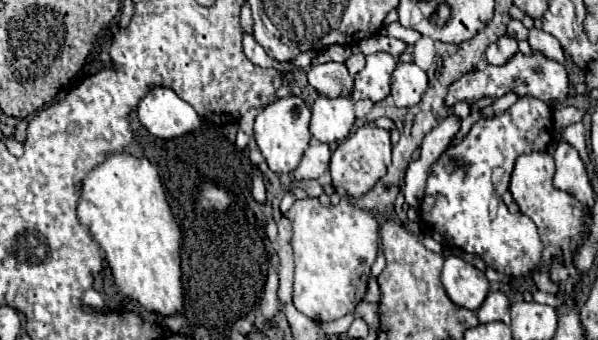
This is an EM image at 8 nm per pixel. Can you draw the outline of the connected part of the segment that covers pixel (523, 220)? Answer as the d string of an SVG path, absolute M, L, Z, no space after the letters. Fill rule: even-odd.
M518 98L498 118L492 118L492 120L480 118L472 126L468 136L458 146L448 148L438 158L438 162L432 166L434 172L438 172L438 176L430 178L426 196L420 206L422 232L432 236L436 242L440 242L444 246L452 244L454 248L480 256L490 268L494 268L498 272L506 272L506 274L514 274L514 276L530 272L538 264L540 250L542 250L538 230L528 216L510 214L502 202L502 194L508 190L508 182L510 182L510 174L512 174L516 158L526 152L544 152L552 140L552 128L554 128L552 108L536 98ZM498 168L502 170L502 174L498 180L494 180L494 170L498 170Z

